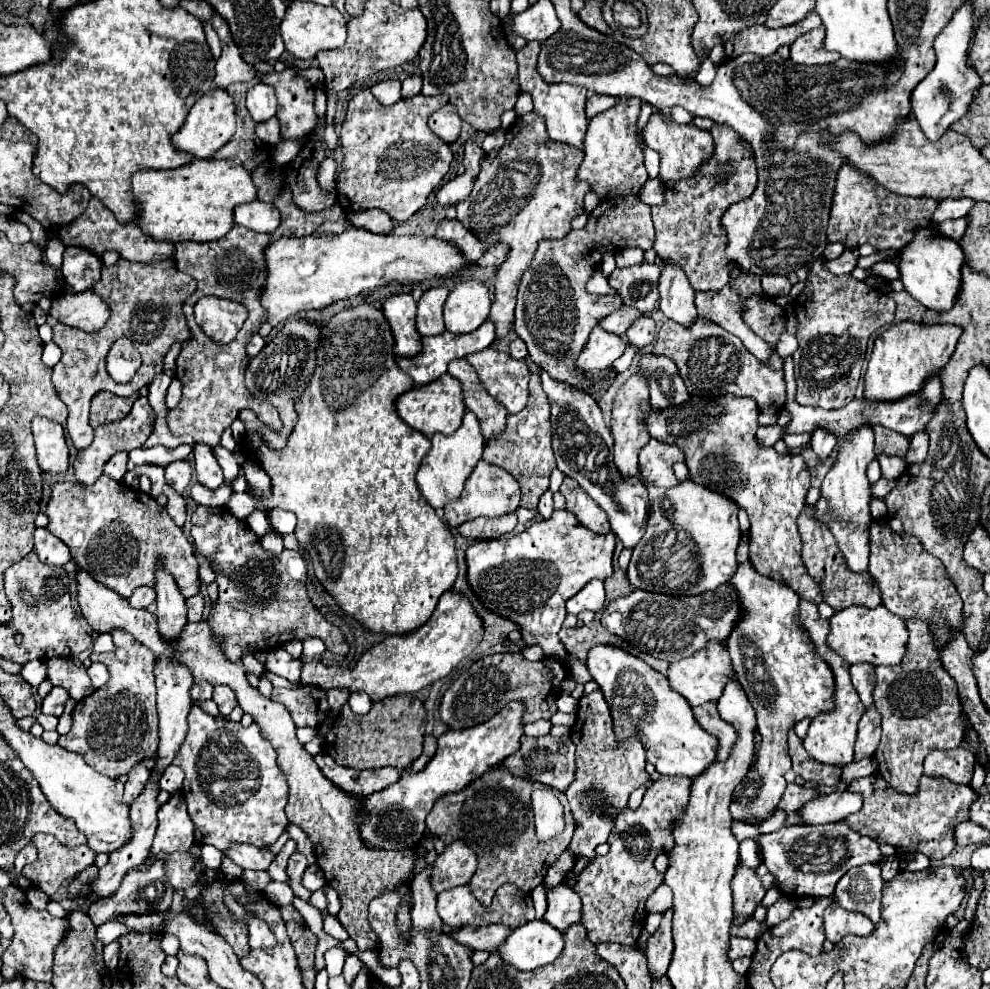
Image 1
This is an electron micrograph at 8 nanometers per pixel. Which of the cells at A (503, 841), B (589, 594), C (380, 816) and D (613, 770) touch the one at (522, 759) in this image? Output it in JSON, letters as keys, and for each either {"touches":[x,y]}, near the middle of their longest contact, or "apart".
{"A":{"touches":[519,776]},"B":"apart","C":{"touches":[513,752]},"D":{"touches":[574,762]}}

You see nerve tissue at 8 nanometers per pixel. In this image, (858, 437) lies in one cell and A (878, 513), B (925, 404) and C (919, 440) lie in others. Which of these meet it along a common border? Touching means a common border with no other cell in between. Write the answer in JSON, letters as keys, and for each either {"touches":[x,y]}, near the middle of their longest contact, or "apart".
{"A":{"touches":[869,509]},"B":{"touches":[857,427]},"C":"apart"}

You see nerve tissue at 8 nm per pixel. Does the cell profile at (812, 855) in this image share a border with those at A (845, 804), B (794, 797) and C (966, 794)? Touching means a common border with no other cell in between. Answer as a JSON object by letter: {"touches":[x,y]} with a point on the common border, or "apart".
{"A":{"touches":[824,823]},"B":{"touches":[794,824]},"C":{"touches":[866,836]}}

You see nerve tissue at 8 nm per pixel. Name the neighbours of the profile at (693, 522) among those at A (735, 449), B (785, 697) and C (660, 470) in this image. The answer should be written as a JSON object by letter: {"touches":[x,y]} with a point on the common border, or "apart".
{"A":{"touches":[715,491]},"B":{"touches":[734,573]},"C":{"touches":[663,486]}}

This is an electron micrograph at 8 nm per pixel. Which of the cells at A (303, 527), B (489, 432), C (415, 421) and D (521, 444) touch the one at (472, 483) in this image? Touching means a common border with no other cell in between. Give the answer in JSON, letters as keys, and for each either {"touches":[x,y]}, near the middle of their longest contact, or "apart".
{"A":{"touches":[447,524]},"B":"apart","C":"apart","D":{"touches":[509,473]}}

